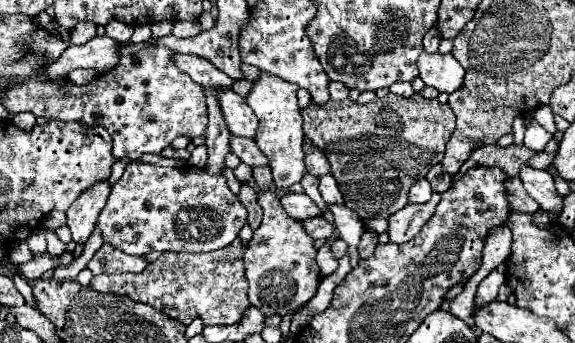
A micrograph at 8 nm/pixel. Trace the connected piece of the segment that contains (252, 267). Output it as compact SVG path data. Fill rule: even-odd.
M265 191L265 193L259 193L259 205L263 207L263 221L259 225L259 229L253 231L253 239L249 241L247 245L247 251L243 255L243 263L245 263L245 273L247 273L247 279L249 279L249 301L251 305L259 307L265 317L273 315L273 313L279 313L279 315L285 315L289 311L295 311L299 307L303 307L317 291L319 287L319 267L315 263L315 255L317 255L317 249L313 247L313 239L303 231L301 223L291 219L283 207L279 205L279 199L273 191Z

